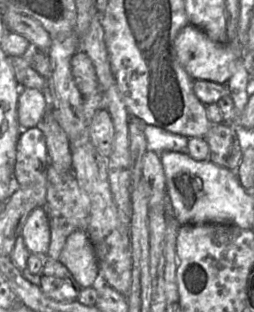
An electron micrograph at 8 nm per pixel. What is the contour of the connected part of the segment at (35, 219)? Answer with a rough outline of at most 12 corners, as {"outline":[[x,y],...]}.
{"outline":[[42,207],[30,213],[21,236],[30,253],[47,254],[51,232]]}

